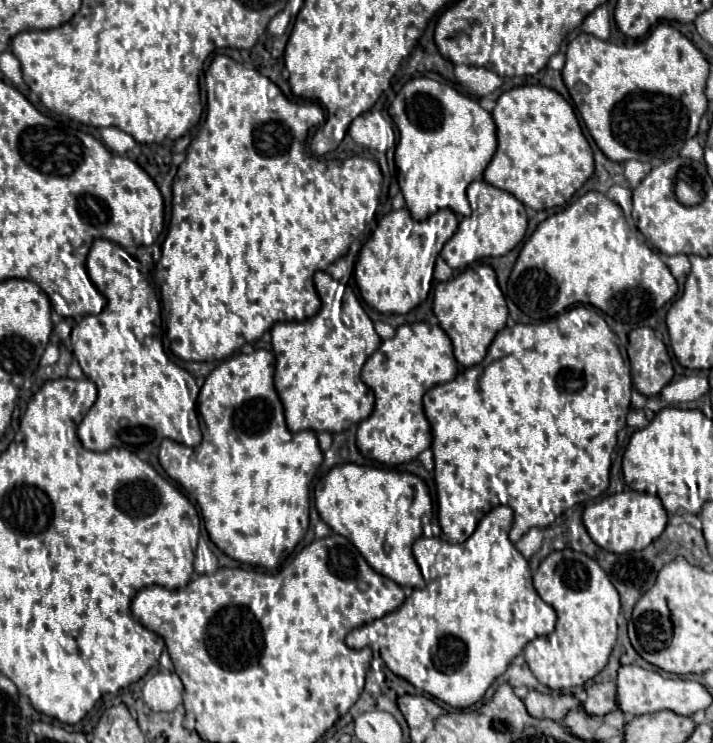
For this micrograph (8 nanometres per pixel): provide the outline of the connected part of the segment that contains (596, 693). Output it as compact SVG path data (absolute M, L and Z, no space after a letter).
M614 682L594 684L594 686L588 688L588 698L582 702L582 710L588 712L588 714L604 716L604 714L608 714L608 712L612 712L616 708L614 694L616 694Z

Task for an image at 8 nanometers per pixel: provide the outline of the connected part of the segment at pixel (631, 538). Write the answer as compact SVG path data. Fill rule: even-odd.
M624 490L620 494L590 504L584 510L582 520L588 534L600 548L614 554L624 554L624 552L644 550L646 546L650 546L664 532L668 524L668 514L664 512L664 506L658 496L650 496L646 492L636 492L636 490Z

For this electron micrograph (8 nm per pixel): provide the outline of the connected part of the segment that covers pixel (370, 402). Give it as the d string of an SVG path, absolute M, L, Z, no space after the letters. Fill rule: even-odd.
M324 271L314 274L314 284L322 296L320 312L306 318L306 322L278 322L272 328L272 352L276 356L274 382L290 432L314 430L334 434L360 424L374 410L374 392L366 388L360 372L366 358L379 348L381 339L352 288Z

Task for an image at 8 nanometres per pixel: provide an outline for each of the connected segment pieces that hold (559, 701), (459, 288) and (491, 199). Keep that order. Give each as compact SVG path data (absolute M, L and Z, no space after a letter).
M528 690L524 698L524 706L534 718L550 718L560 722L570 708L578 708L580 702L572 694L544 694L538 690Z
M478 264L448 282L440 282L434 288L434 314L454 344L456 360L466 368L482 362L490 342L508 320L508 306L498 286L494 268L488 264Z
M472 182L466 194L472 204L472 216L464 218L458 224L456 234L450 238L450 242L446 242L446 246L440 252L440 256L454 268L466 268L480 258L504 256L522 242L528 226L524 204L518 198L514 198L510 192L490 186L488 182Z

